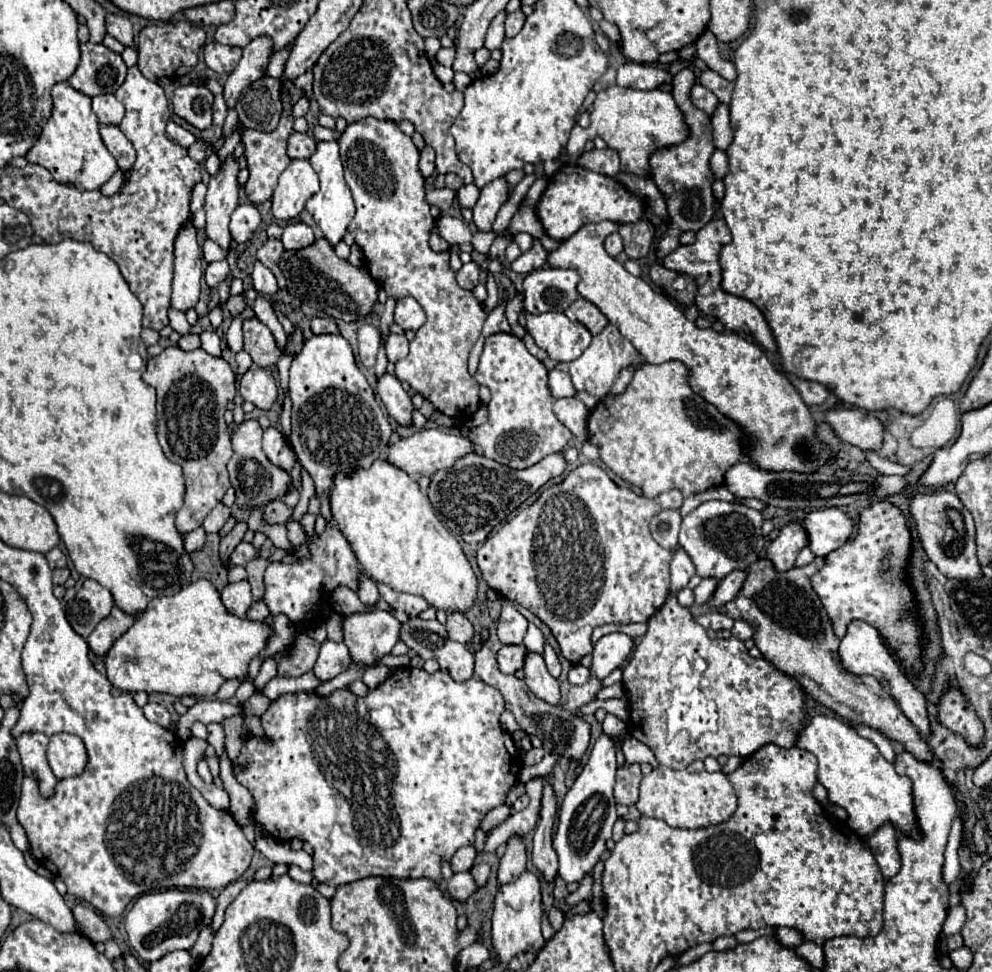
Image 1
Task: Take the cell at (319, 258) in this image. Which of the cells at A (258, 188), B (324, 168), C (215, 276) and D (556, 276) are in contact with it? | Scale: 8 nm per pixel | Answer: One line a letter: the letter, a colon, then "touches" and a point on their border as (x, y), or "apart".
A: apart
B: touches (327, 240)
C: apart
D: apart

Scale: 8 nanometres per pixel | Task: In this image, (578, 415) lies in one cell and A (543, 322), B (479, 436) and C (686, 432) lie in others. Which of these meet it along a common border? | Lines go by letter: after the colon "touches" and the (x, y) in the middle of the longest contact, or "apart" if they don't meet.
A: apart
B: touches (561, 421)
C: touches (587, 426)

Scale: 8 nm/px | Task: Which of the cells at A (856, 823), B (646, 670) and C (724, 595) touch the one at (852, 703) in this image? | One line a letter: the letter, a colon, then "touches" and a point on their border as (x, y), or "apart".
A: touches (846, 721)
B: touches (786, 673)
C: touches (743, 582)

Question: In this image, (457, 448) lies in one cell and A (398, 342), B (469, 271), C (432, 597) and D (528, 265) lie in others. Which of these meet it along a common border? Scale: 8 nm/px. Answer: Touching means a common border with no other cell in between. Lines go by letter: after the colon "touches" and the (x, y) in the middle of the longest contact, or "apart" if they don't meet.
A: apart
B: apart
C: touches (401, 469)
D: apart

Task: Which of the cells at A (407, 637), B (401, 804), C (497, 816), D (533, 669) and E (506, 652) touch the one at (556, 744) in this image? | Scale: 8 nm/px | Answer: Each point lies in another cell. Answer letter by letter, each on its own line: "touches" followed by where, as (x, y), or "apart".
A: touches (473, 664)
B: touches (493, 687)
C: apart
D: touches (537, 696)
E: touches (500, 669)

